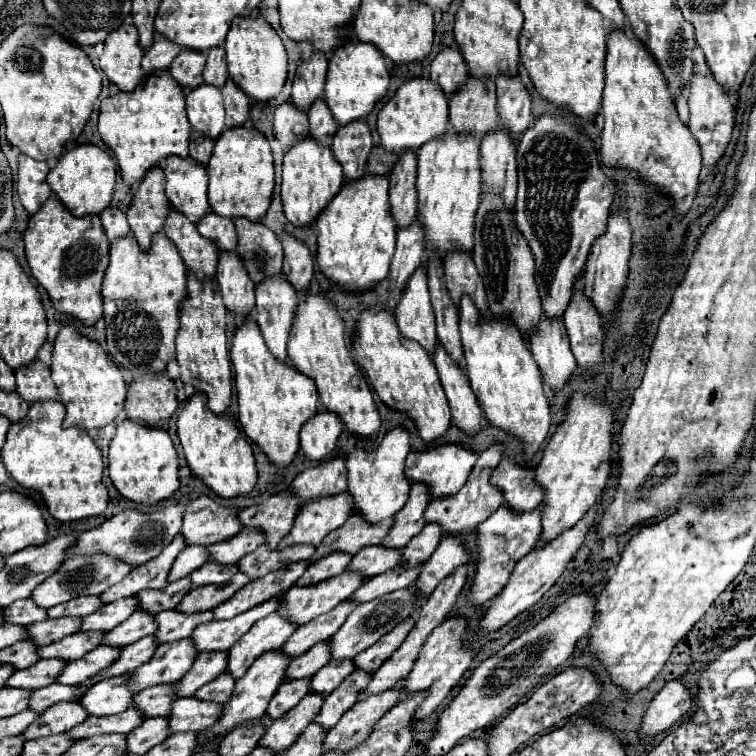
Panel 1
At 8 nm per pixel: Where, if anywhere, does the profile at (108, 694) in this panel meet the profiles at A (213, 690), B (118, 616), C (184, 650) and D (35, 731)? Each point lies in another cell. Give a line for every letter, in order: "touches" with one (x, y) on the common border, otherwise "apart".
A: apart
B: apart
C: touches (128, 685)
D: touches (83, 708)

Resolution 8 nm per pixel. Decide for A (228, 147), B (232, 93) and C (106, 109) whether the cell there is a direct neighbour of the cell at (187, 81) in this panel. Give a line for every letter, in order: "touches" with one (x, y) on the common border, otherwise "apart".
A: apart
B: apart
C: touches (176, 80)

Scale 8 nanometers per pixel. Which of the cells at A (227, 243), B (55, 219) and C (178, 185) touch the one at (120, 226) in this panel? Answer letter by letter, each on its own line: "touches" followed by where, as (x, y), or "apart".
A: apart
B: touches (103, 228)
C: apart

